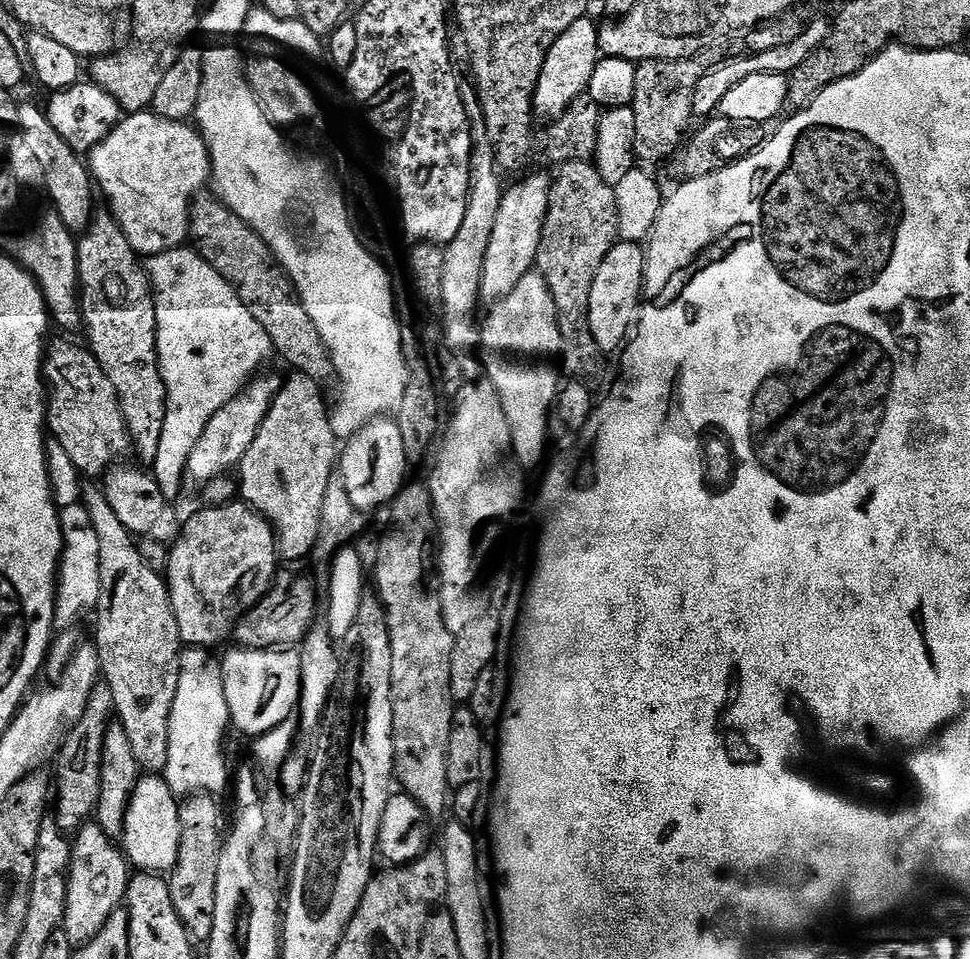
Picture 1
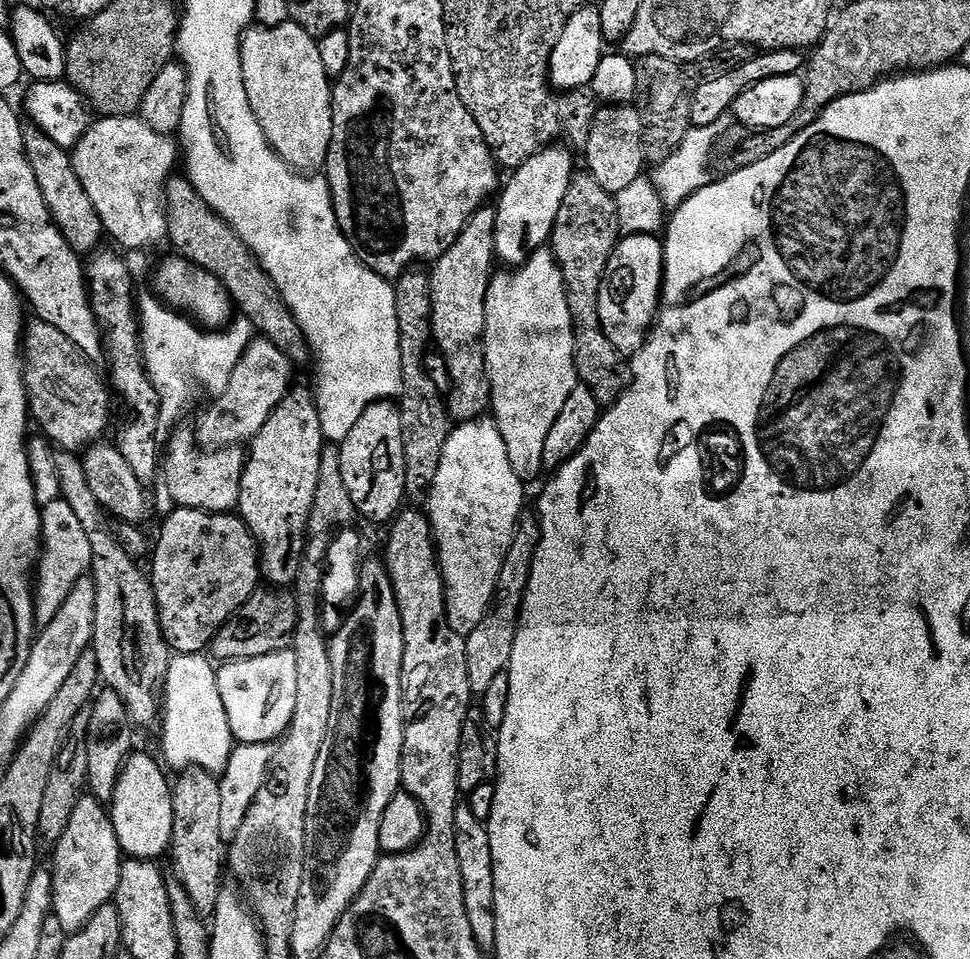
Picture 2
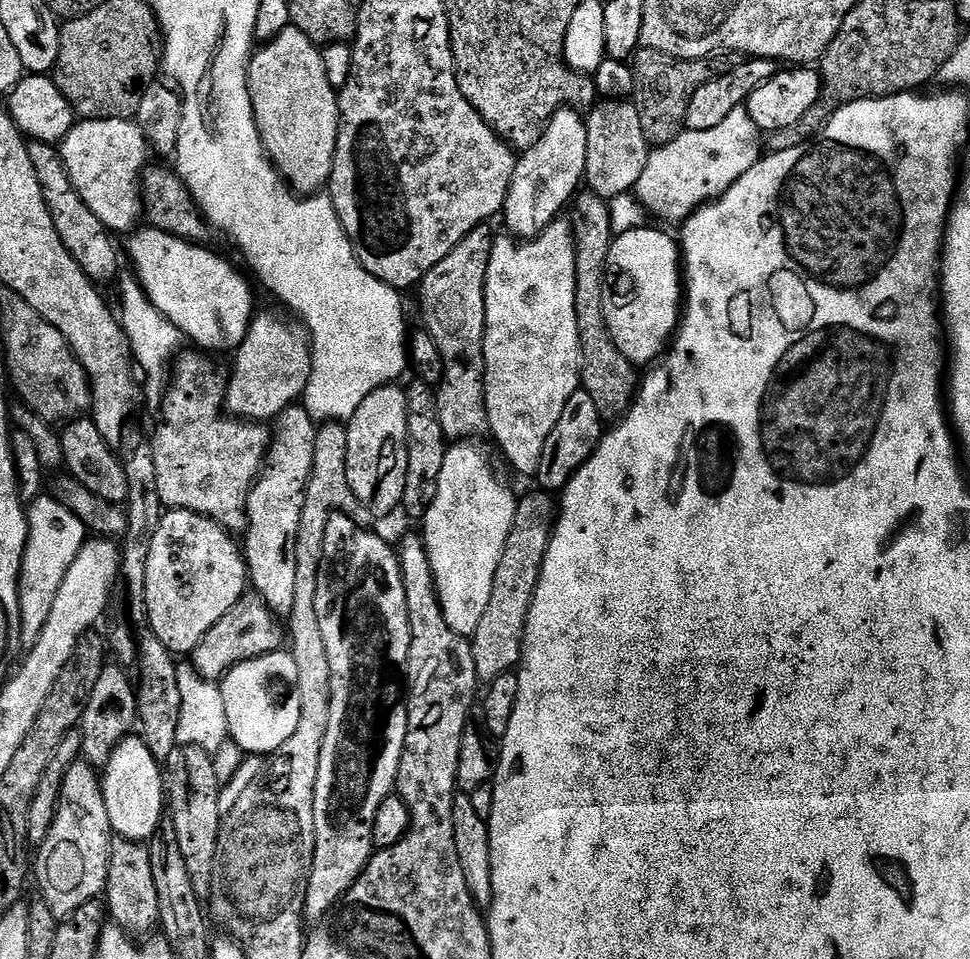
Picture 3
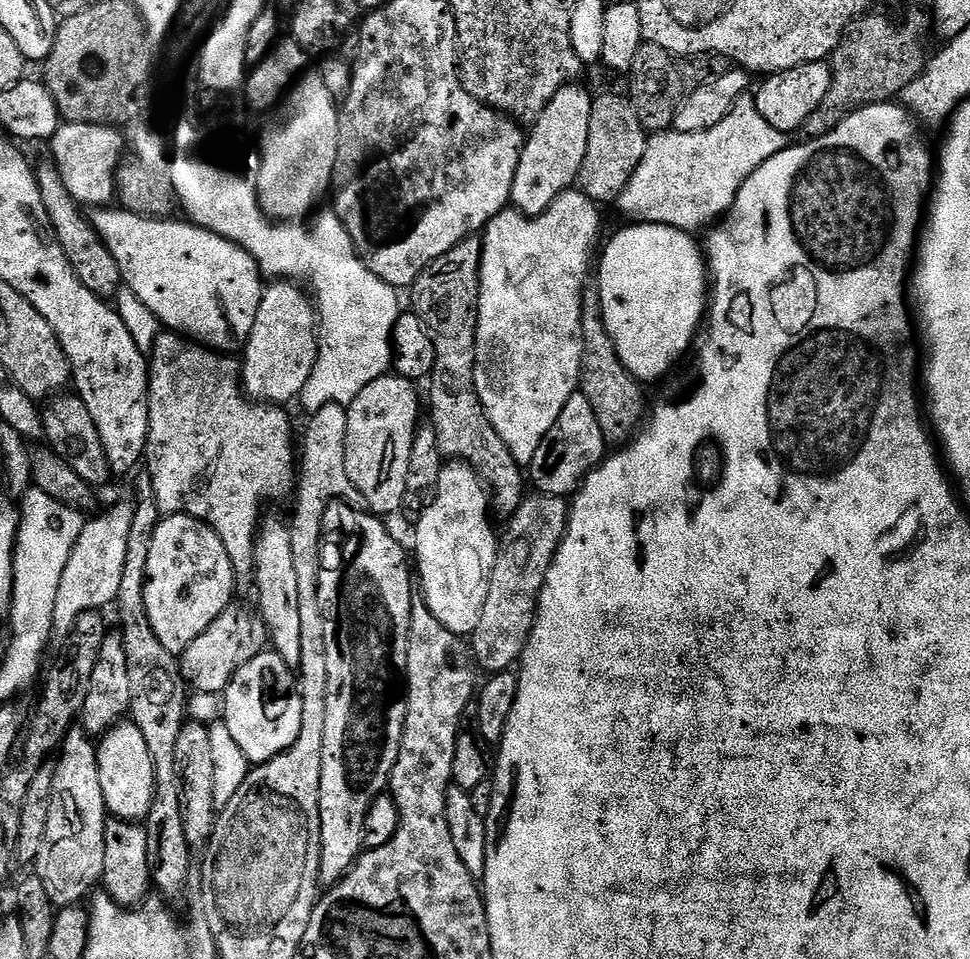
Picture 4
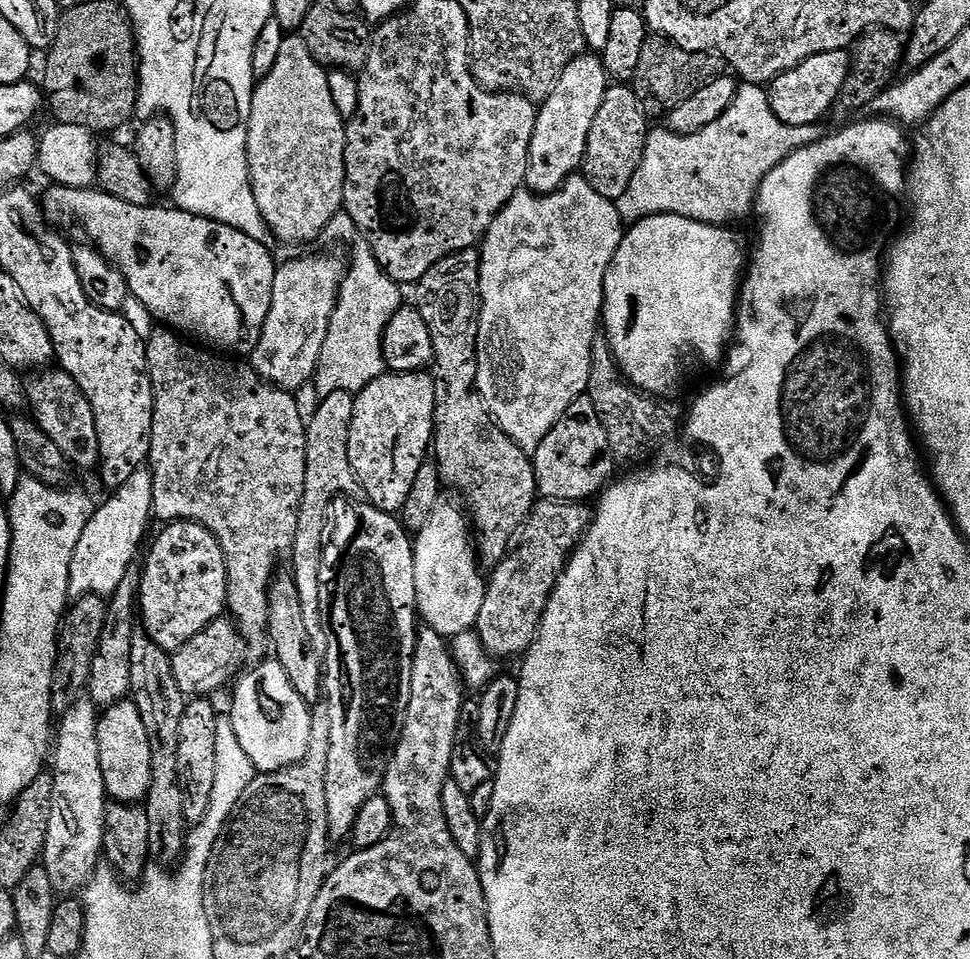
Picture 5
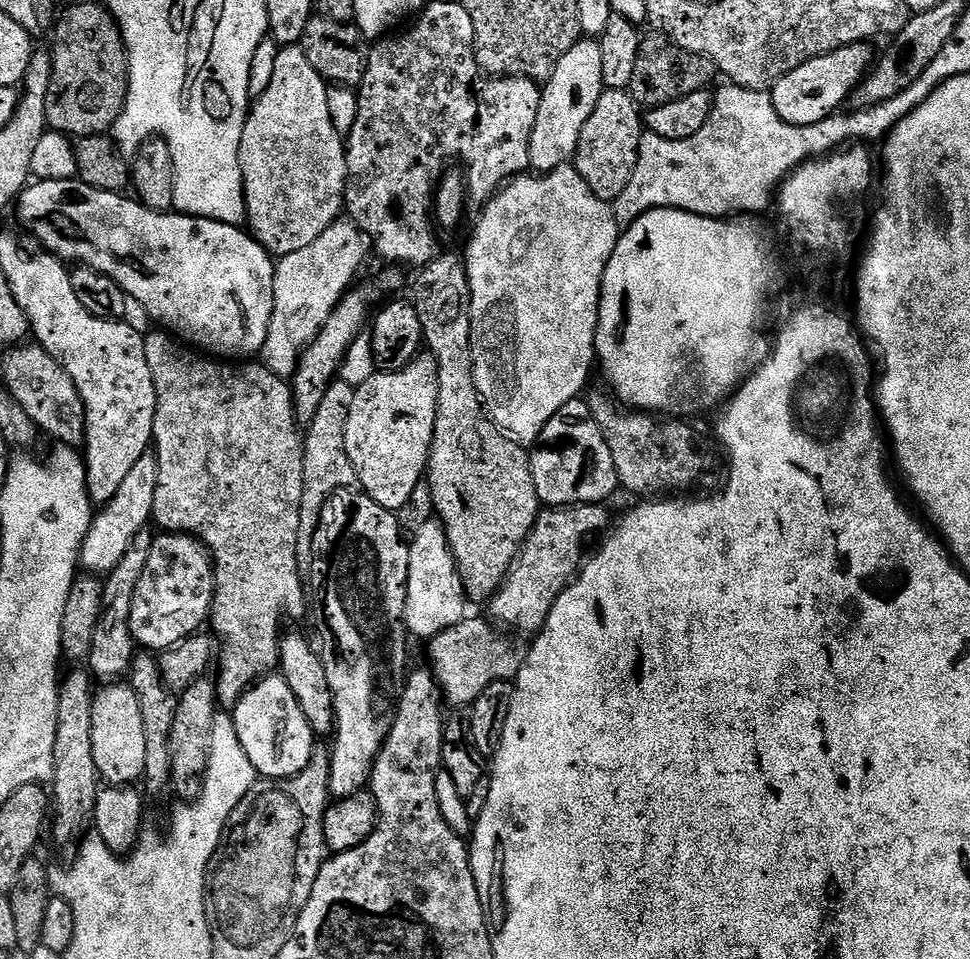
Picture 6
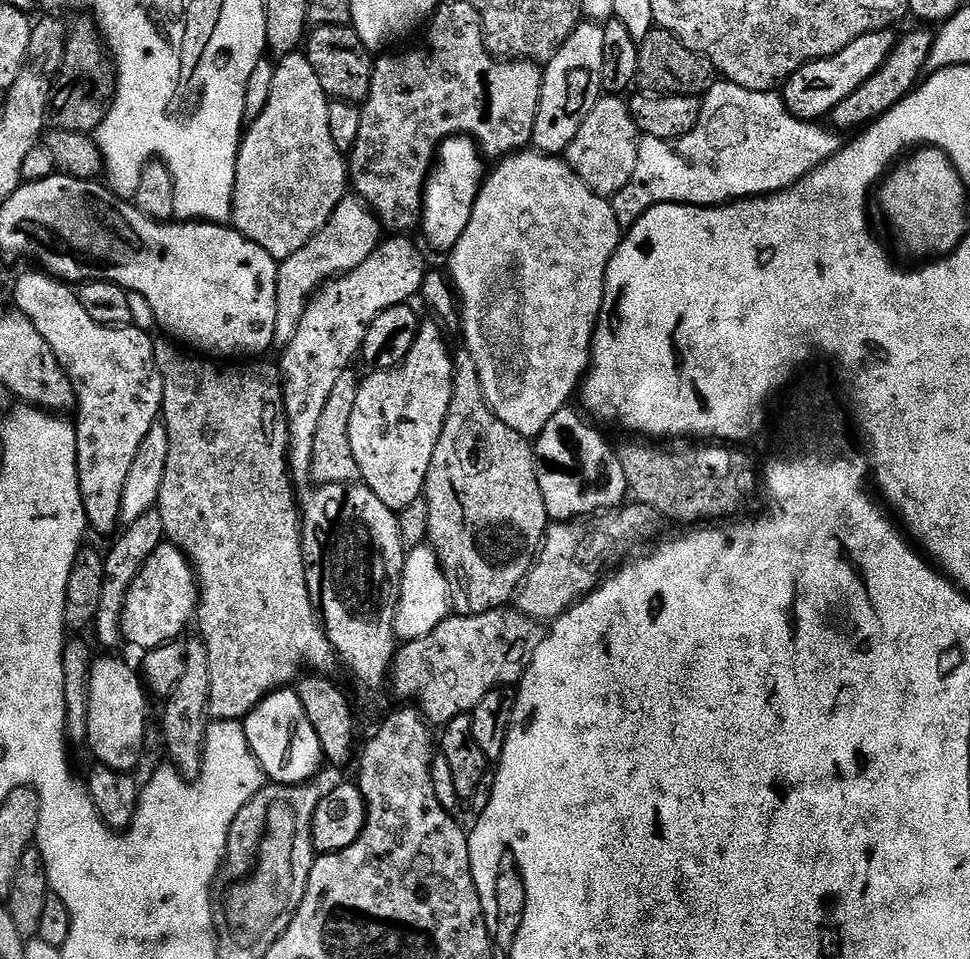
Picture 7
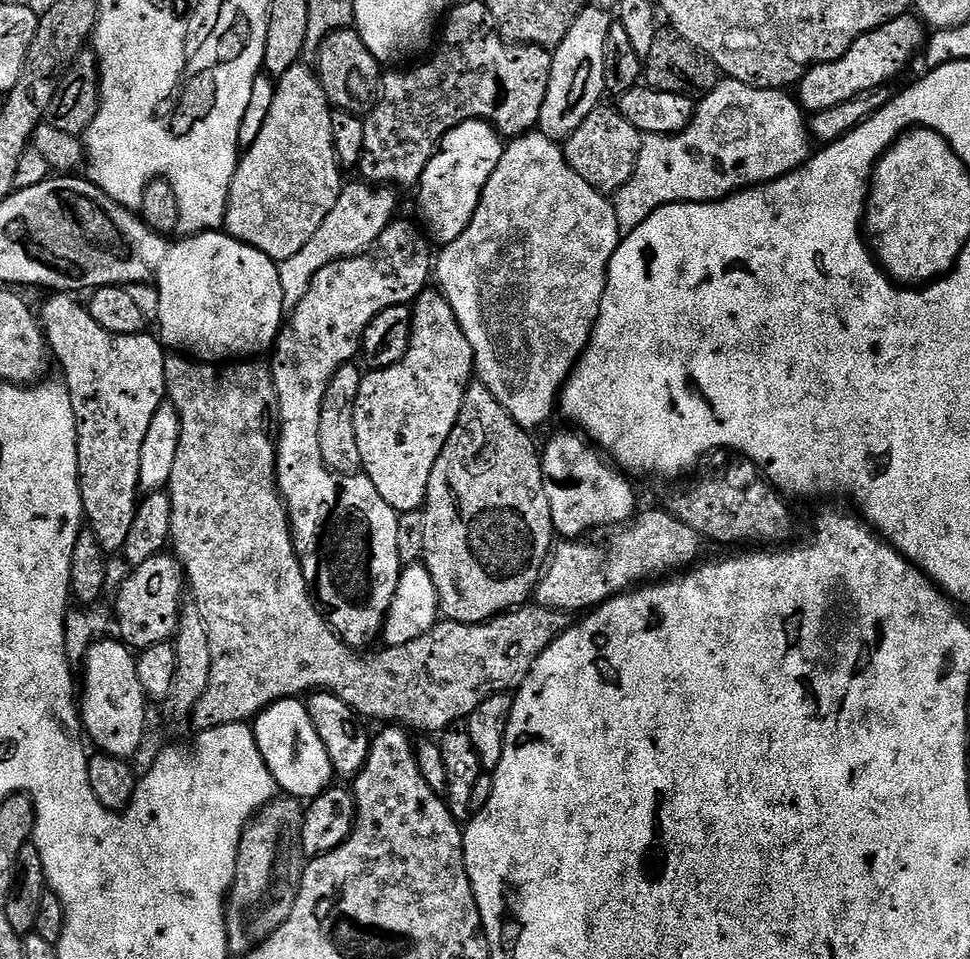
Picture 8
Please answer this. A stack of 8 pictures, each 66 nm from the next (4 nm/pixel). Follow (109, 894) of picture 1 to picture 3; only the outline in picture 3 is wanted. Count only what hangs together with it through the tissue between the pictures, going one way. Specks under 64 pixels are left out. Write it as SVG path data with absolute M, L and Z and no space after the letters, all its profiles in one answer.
M81 758L66 770L54 826L50 826L50 834L38 846L40 861L34 864L35 879L37 876L41 880L39 895L57 920L65 920L80 906L86 906L86 902L105 895L113 839L101 777L97 769Z

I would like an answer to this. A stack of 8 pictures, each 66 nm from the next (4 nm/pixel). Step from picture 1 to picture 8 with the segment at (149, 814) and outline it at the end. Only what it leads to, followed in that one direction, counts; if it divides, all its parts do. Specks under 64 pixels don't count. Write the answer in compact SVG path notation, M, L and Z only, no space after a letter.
M116 638L113 640L97 639L86 654L82 671L84 671L84 688L82 684L82 695L79 697L78 707L82 728L87 739L89 741L92 739L97 744L95 747L101 752L121 758L132 758L144 740L144 731L148 728L148 707L150 707L142 690L142 682L138 682L136 656L133 649Z

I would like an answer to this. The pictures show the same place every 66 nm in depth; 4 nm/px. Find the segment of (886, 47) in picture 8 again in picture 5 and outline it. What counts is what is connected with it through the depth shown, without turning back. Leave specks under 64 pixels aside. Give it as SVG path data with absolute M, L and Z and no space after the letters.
M830 50L826 54L814 54L814 58L806 58L806 62L777 76L771 81L768 92L768 103L772 105L774 114L790 126L820 124L823 116L833 111L836 105L836 99L848 77L849 63L847 51Z

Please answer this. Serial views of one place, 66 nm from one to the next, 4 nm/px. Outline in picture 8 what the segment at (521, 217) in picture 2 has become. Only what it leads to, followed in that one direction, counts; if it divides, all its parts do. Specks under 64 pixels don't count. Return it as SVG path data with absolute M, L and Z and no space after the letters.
M589 6L583 8L570 26L570 34L552 52L550 82L546 90L546 102L542 102L542 114L538 130L546 138L563 142L568 140L590 118L592 111L601 107L605 99L604 75L602 62L606 50L606 34L614 23L614 16L609 9Z

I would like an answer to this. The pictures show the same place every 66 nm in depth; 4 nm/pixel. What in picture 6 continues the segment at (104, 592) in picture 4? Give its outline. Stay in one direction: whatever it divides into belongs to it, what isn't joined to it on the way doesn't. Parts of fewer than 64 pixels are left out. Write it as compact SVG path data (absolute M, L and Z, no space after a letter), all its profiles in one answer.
M149 450L145 456L138 458L137 464L130 470L128 477L122 481L122 487L119 488L116 497L93 515L92 529L86 534L80 551L80 564L85 573L107 574L114 570L114 566L118 566L118 562L122 562L122 554L130 550L136 535L149 527L154 510L154 490L158 490L158 458L155 451Z

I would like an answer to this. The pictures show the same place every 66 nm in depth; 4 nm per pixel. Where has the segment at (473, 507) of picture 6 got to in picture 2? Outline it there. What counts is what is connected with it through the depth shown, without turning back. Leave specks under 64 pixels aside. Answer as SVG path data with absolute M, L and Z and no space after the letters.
M495 207L480 208L466 222L462 234L442 254L442 258L431 265L432 278L432 338L435 347L446 358L446 366L450 370L452 386L446 393L449 417L453 421L477 420L489 411L492 402L490 378L486 370L484 357L484 327L486 326L486 294L488 285L492 283L496 258L496 210Z

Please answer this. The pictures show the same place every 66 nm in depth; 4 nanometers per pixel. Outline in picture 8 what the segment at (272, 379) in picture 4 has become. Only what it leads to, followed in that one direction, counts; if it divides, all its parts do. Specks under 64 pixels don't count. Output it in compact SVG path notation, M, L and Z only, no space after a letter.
M345 183L340 189L338 202L334 202L334 210L330 210L330 214L326 214L326 222L314 230L314 238L310 238L310 242L306 242L306 246L302 246L294 258L279 261L285 309L294 310L298 302L302 302L306 290L310 290L314 274L318 274L322 266L367 252L397 215L396 196L392 193L395 191L391 187L359 183Z

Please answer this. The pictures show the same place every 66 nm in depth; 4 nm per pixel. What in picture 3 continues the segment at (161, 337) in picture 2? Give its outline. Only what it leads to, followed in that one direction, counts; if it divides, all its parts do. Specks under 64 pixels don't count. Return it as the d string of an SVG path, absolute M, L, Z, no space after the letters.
M128 268L121 269L116 282L117 285L120 284L120 296L122 298L122 312L119 312L118 319L132 351L133 361L142 373L144 400L146 404L148 402L153 408L158 408L164 403L164 396L170 379L170 367L181 349L180 343L183 343L184 338L180 335L177 327L170 323L150 302L136 277L135 271Z

